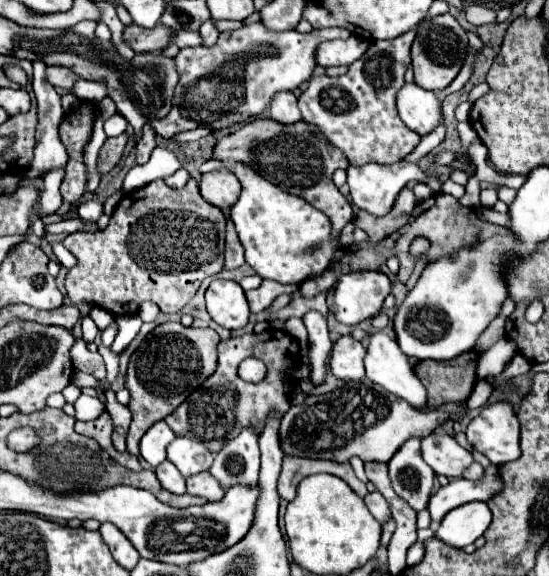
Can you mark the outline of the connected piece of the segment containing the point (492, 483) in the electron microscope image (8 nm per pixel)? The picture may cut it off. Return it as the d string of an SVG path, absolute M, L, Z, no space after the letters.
M491 464L485 472L483 478L473 482L473 480L465 480L465 478L455 478L451 480L445 488L439 488L439 492L435 492L429 500L429 512L435 524L439 524L443 520L443 516L467 502L487 502L491 496L501 492L501 474L499 474L499 466Z

